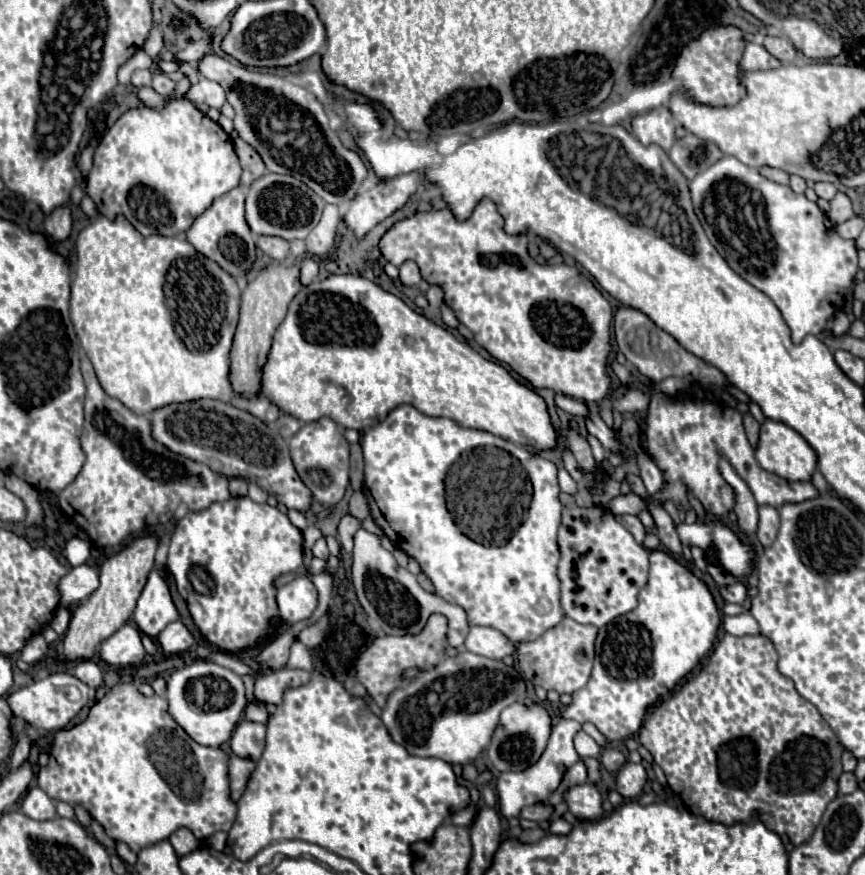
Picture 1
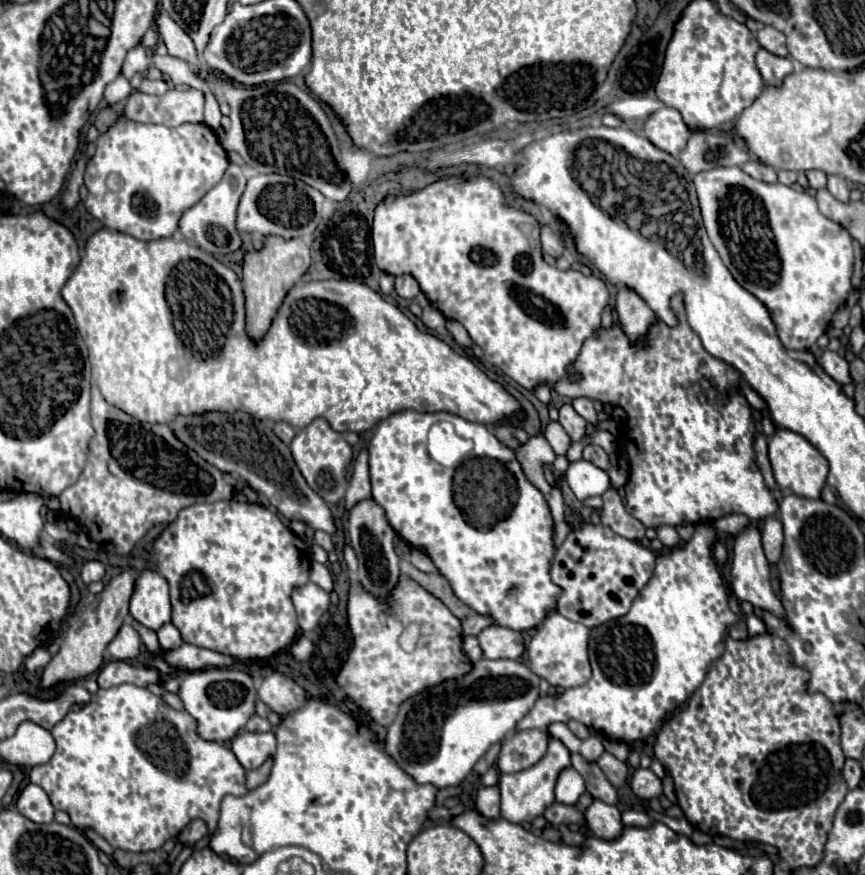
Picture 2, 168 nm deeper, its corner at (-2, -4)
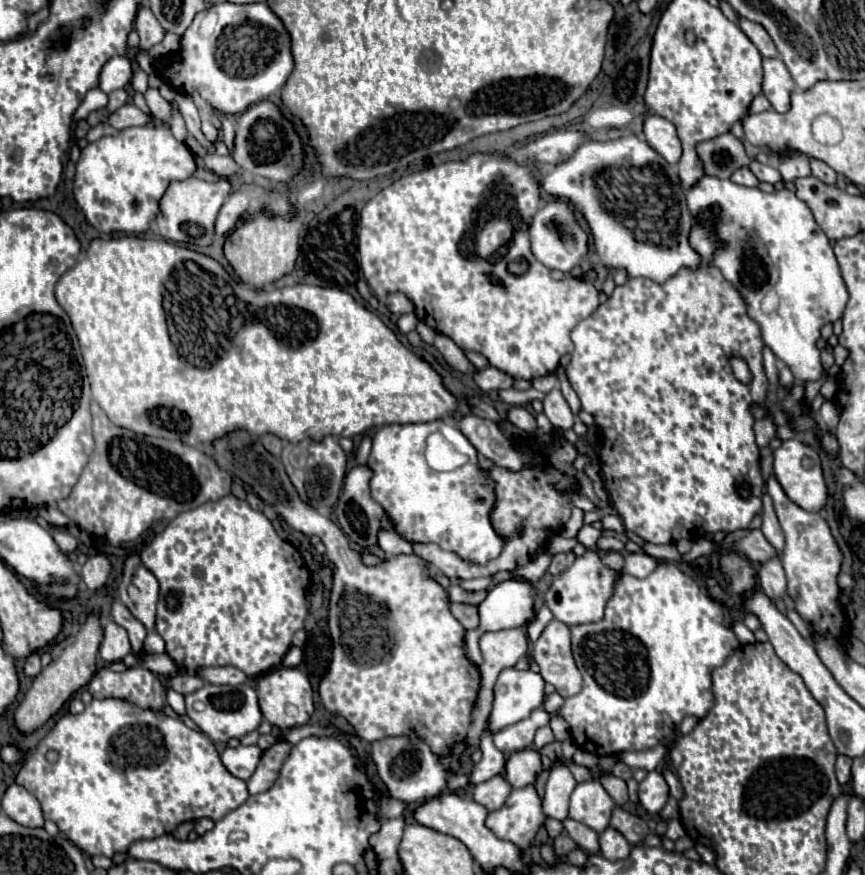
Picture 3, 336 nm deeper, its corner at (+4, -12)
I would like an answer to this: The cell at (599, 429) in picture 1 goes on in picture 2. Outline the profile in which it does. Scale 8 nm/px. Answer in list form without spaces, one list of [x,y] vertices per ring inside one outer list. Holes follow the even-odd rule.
[[[578,397],[574,399],[572,403],[574,411],[588,423],[588,425],[594,425],[598,427],[598,415],[596,415],[596,409],[594,409],[594,401],[592,399],[586,399],[586,397]]]

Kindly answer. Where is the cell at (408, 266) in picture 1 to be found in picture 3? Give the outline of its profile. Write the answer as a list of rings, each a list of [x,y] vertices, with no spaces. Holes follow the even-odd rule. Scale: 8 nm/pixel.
[[[392,293],[392,295],[388,295],[386,307],[388,307],[390,313],[394,313],[394,315],[404,315],[404,313],[412,313],[412,311],[414,311],[412,301],[410,301],[406,295],[402,295],[402,293]]]

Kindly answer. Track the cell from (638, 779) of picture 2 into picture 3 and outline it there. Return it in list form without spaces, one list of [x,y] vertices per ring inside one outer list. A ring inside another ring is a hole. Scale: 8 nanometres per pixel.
[[[650,771],[648,777],[640,783],[640,789],[638,789],[640,805],[648,813],[660,813],[662,807],[666,805],[666,801],[668,801],[668,795],[670,795],[668,785],[658,771]]]

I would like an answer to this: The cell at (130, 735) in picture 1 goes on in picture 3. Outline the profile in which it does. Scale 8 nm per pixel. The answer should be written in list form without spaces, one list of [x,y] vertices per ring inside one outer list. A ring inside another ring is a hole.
[[[94,699],[84,713],[60,717],[54,729],[28,755],[28,761],[16,775],[16,783],[38,799],[44,819],[54,821],[66,839],[88,855],[106,857],[126,853],[132,841],[172,833],[184,821],[200,817],[220,821],[248,797],[246,783],[226,771],[210,737],[164,713],[110,699]],[[50,749],[58,753],[54,763],[46,761]]]

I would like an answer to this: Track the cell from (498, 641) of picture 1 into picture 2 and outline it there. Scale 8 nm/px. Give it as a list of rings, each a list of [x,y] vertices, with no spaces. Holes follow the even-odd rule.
[[[490,625],[478,635],[480,649],[488,659],[518,659],[524,653],[524,639],[512,629]]]

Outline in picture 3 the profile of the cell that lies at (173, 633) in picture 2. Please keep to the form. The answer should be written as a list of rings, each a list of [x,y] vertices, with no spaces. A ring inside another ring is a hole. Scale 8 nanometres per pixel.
[[[152,631],[144,639],[142,655],[156,655],[156,653],[164,653],[164,641],[162,641],[162,637],[158,637],[156,631]]]

